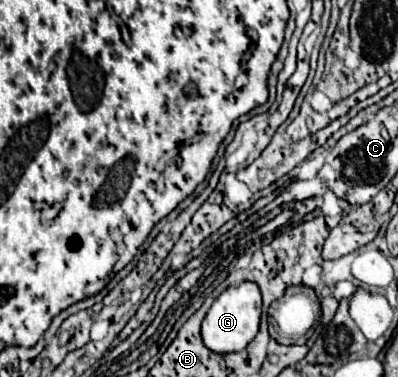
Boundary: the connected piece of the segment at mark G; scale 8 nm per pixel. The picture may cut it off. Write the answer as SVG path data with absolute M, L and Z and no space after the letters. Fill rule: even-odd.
M245 281L241 285L227 287L211 305L207 311L203 323L201 323L201 339L203 345L219 355L235 353L245 349L259 331L259 319L261 319L261 293L259 287L251 281Z

